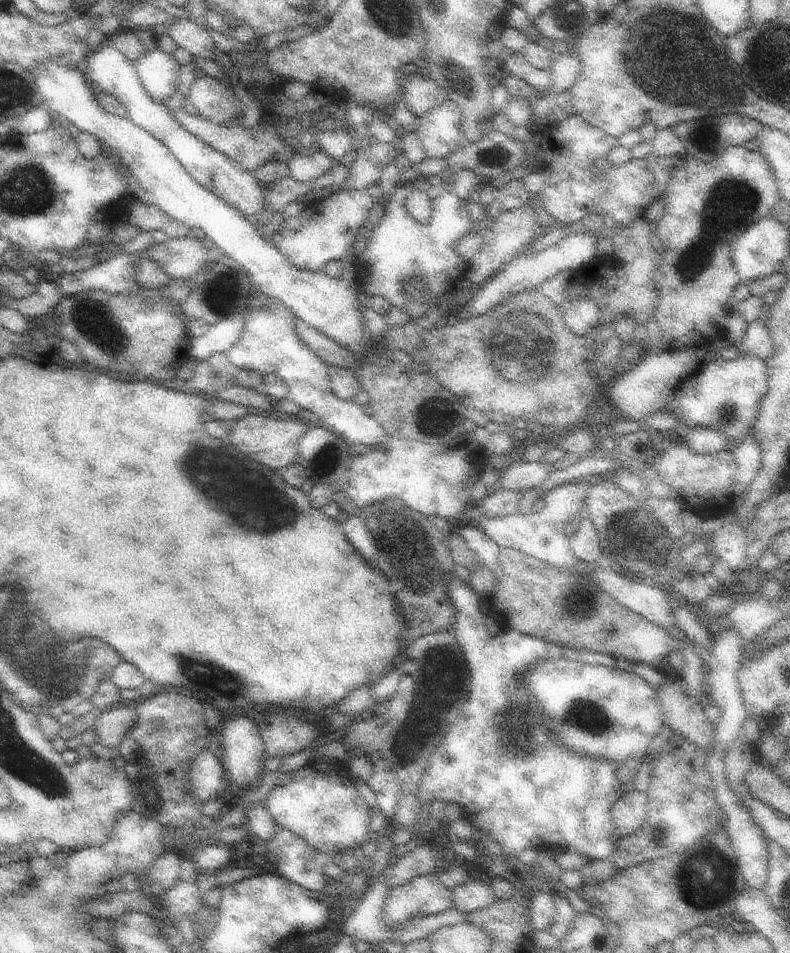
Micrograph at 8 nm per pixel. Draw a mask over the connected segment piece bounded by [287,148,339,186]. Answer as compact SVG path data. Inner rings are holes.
M313 148L311 156L299 156L295 154L291 160L289 160L289 176L293 180L299 180L299 182L307 182L311 186L313 180L323 180L325 174L337 166L339 162L335 158L331 158L329 154L325 154L323 150L319 148Z

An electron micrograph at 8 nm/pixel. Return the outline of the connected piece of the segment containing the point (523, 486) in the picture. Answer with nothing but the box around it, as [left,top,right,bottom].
[497,460,555,492]

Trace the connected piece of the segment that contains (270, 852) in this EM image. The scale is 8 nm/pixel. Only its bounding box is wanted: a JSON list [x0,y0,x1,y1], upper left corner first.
[257,828,333,894]

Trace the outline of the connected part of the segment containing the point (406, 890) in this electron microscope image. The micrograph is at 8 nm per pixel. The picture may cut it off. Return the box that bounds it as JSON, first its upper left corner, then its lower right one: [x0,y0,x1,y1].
[383,872,455,928]

